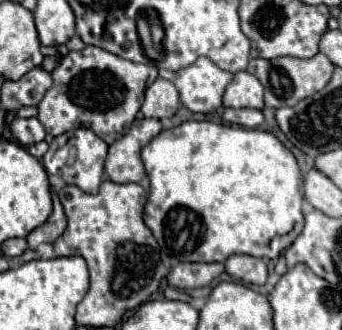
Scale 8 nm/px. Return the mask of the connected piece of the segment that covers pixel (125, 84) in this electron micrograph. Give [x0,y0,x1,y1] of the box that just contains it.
[38,45,158,145]

